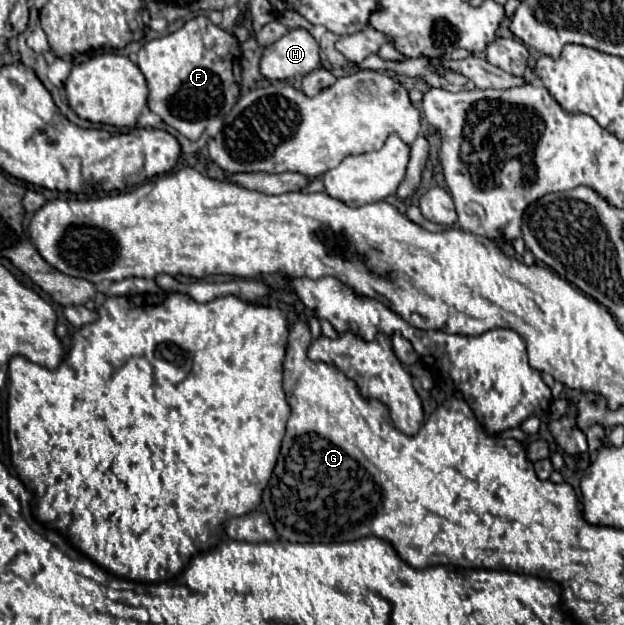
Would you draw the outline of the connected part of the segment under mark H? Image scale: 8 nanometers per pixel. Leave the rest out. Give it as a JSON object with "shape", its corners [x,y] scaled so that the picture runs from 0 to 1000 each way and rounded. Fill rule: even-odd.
{"shape":[[[466,46],[434,75],[421,78],[418,120],[428,126],[470,126],[514,107],[511,69],[492,46]]]}

